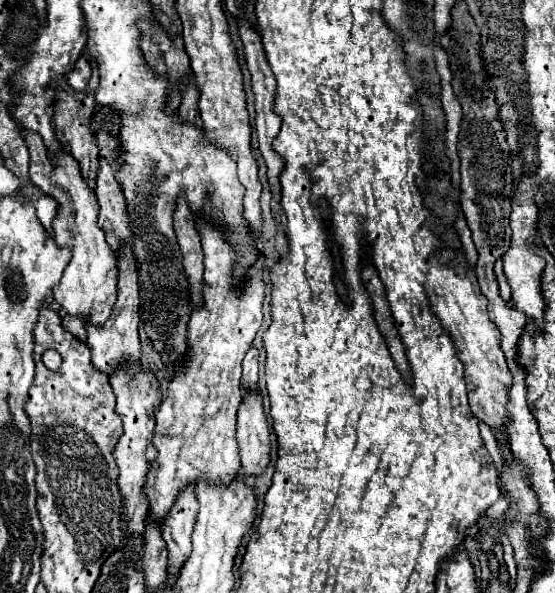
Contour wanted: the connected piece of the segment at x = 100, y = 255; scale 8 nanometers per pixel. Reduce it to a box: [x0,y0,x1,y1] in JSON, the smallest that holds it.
[23,131,117,325]

